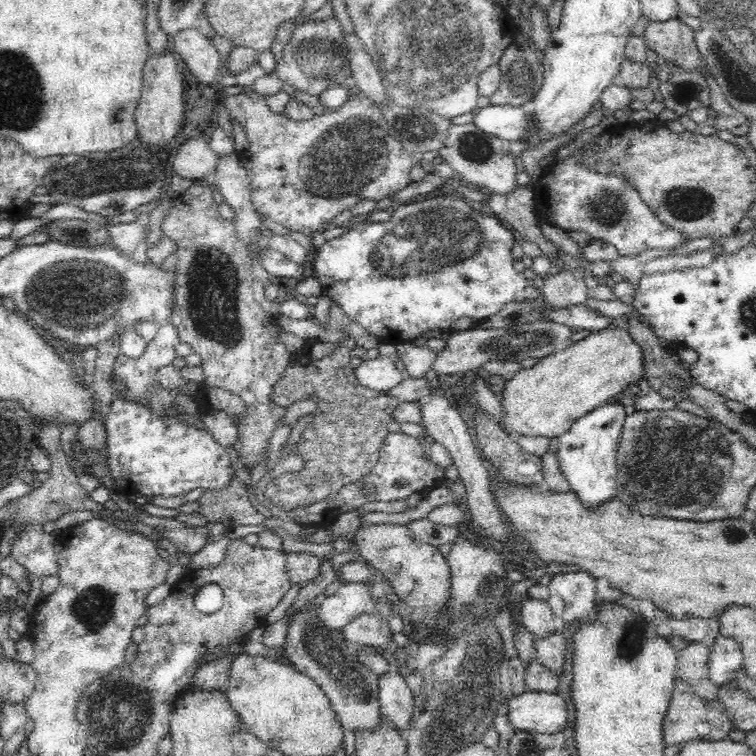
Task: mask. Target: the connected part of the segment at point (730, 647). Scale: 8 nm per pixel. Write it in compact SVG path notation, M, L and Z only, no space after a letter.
M719 635L715 644L709 648L709 679L717 685L726 685L730 680L734 679L734 672L742 667L743 653L739 642L730 637Z

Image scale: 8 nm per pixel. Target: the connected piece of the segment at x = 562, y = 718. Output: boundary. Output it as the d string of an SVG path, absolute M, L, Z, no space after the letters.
M526 689L508 701L507 715L516 731L554 735L568 724L568 704L556 693Z

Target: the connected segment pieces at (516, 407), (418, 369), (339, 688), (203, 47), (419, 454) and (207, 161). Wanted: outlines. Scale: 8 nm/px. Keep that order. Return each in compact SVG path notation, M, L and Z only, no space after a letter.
M606 327L589 331L583 339L572 343L560 352L548 354L531 368L522 368L518 374L506 380L502 397L498 397L504 410L500 423L508 434L544 435L554 443L558 435L567 431L578 418L592 412L594 408L617 399L622 390L632 382L645 378L645 354L642 346L634 341L629 331L621 327Z
M412 342L393 345L401 362L405 364L404 376L408 378L422 378L431 369L438 352L433 352L427 346L422 348Z
M316 601L306 604L294 615L290 615L290 608L288 609L286 618L289 618L291 626L282 645L282 649L284 649L282 660L309 678L314 679L322 687L324 694L330 697L332 708L335 710L343 729L350 730L350 732L355 734L361 731L376 731L383 722L379 701L378 675L359 662L357 652L350 643L345 641L342 631L332 631L320 627L320 623L318 623L318 610L320 610L320 606L313 608L315 604Z
M198 28L178 31L173 39L174 52L180 54L197 80L212 82L219 72L221 58L212 40L200 33Z
M389 432L379 450L378 460L372 470L361 476L356 484L363 486L366 483L372 484L376 488L373 493L375 500L392 502L395 500L405 500L414 492L430 492L434 488L443 484L446 469L438 467L430 458L430 450L422 442L423 437L413 437L400 432Z
M198 138L187 140L182 144L174 160L174 172L187 180L209 180L217 172L219 158L208 147L210 139Z

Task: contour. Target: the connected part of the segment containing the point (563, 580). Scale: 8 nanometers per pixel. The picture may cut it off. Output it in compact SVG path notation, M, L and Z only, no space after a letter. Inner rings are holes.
M561 572L552 576L547 602L559 625L588 620L595 608L596 582L586 572Z

